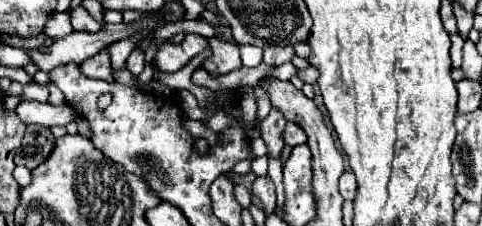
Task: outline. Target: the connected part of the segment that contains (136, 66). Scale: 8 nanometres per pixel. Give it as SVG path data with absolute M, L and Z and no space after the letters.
M141 47L133 49L131 53L131 63L127 63L127 69L133 73L133 75L139 75L145 67L145 51Z

